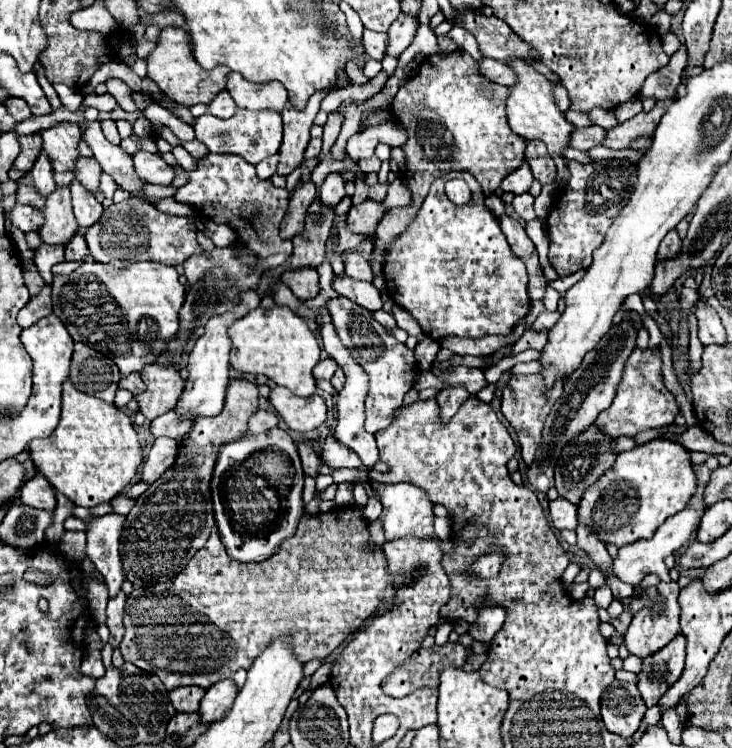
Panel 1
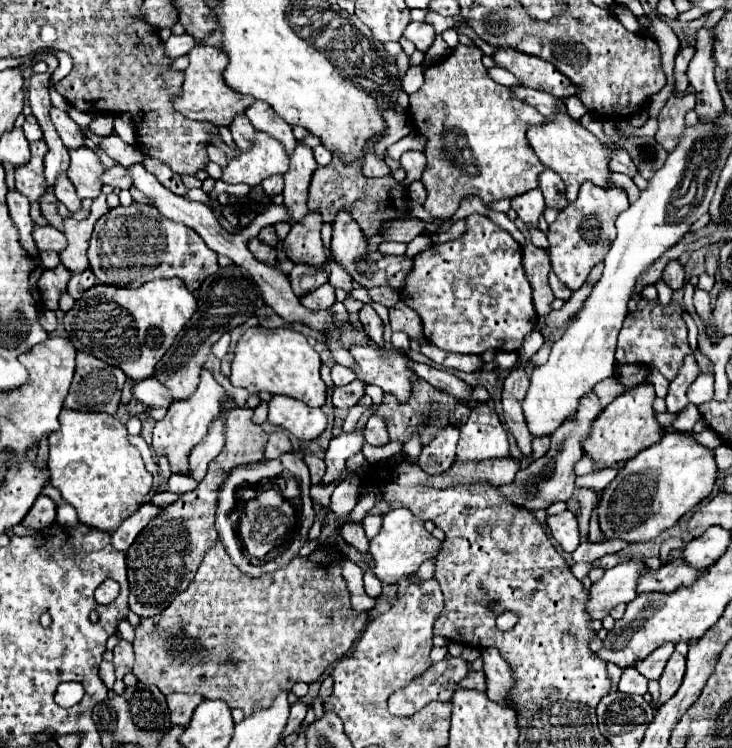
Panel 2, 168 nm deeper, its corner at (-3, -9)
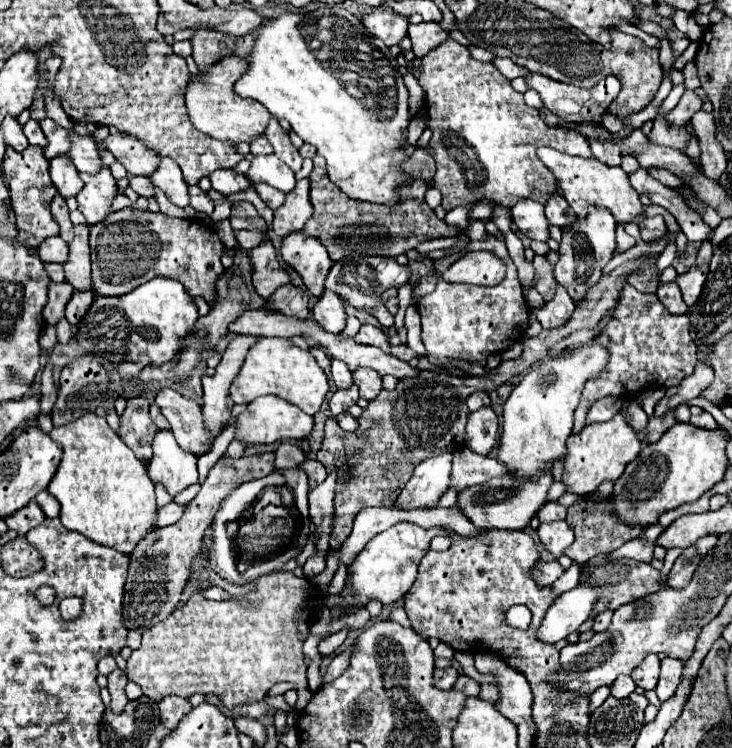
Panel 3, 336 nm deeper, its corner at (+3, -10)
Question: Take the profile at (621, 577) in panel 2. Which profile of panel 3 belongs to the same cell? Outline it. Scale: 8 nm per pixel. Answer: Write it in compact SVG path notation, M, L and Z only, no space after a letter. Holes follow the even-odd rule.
M578 585L572 591L562 593L560 599L550 605L550 611L546 611L544 621L536 633L538 641L556 643L574 633L590 617L596 597L598 587L592 585Z

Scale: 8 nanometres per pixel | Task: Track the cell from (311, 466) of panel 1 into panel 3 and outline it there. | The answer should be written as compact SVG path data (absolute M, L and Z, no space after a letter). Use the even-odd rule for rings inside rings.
M306 459L306 463L302 463L300 469L308 475L308 479L310 479L310 489L314 489L316 485L320 485L320 483L326 479L326 469L324 469L324 465L322 465L320 461L316 461L316 459Z

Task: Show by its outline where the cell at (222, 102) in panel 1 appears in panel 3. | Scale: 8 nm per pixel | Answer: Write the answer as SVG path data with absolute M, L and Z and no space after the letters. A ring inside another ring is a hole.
M258 137L256 141L252 141L250 143L250 151L252 151L252 155L268 155L268 153L274 153L274 149L268 143L266 137Z

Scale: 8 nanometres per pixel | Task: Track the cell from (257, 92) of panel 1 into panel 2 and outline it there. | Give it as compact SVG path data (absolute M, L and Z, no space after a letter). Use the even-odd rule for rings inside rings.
M254 100L244 114L248 116L248 120L252 122L254 128L260 128L266 134L272 134L274 138L278 138L284 144L286 154L288 154L288 150L292 150L292 146L296 146L292 126L288 122L284 122L284 118L280 118L266 102Z

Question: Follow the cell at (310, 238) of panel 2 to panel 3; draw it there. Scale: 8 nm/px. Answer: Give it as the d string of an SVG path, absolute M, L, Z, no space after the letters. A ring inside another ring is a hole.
M304 231L284 237L280 247L282 259L298 271L306 289L318 299L324 293L324 281L332 267L332 259L328 257L322 243L310 239Z

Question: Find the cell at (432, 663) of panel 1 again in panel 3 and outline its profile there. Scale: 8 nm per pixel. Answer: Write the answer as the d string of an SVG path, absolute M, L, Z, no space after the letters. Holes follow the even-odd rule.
M454 667L436 669L436 671L434 671L434 685L436 685L438 689L452 689L456 677L458 677L458 671L456 671Z

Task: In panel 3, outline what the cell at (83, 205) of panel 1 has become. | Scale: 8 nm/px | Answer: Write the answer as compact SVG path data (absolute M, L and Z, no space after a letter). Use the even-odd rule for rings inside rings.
M56 155L54 159L50 159L50 175L52 175L52 183L58 187L60 195L66 199L78 195L80 189L84 187L78 175L78 169L74 167L68 155Z

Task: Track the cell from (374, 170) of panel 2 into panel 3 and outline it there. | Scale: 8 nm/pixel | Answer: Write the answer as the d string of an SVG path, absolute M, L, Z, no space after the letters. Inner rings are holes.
M340 5L330 9L324 7L314 13L282 13L278 19L266 21L258 31L260 37L250 55L248 71L234 85L234 91L244 99L260 101L270 111L270 115L284 117L306 143L318 149L318 155L326 159L328 177L350 199L380 205L400 203L398 187L404 187L406 183L410 185L412 177L408 177L406 173L394 173L398 165L394 153L408 143L406 129L410 123L410 115L408 105L402 103L406 101L406 95L402 93L402 87L406 85L398 71L396 57L390 53L390 49L380 39L370 35L358 17L340 9Z

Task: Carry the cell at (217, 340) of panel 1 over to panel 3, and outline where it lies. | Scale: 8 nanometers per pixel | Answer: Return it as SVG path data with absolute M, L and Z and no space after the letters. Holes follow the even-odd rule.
M158 431L152 449L154 457L148 463L148 477L164 485L172 497L198 483L196 457L182 451L170 431Z

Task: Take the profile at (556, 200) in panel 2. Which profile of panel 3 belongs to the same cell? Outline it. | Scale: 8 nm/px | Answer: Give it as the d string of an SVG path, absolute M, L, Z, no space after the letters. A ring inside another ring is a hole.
M554 193L548 203L546 203L546 217L550 221L550 225L558 225L558 227L568 227L576 221L574 211L570 211L570 205L566 203L566 199L560 193Z

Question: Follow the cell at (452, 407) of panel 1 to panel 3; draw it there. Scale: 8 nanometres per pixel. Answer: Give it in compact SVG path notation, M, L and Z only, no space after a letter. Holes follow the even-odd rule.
M452 453L422 461L398 497L398 509L432 509L450 487Z

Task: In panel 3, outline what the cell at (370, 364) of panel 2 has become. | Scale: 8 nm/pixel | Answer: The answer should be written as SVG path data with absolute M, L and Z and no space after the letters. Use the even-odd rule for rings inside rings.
M358 369L352 375L354 375L354 383L360 389L360 397L364 397L366 401L372 401L378 397L378 393L382 391L382 375L380 373L376 373L374 369Z

